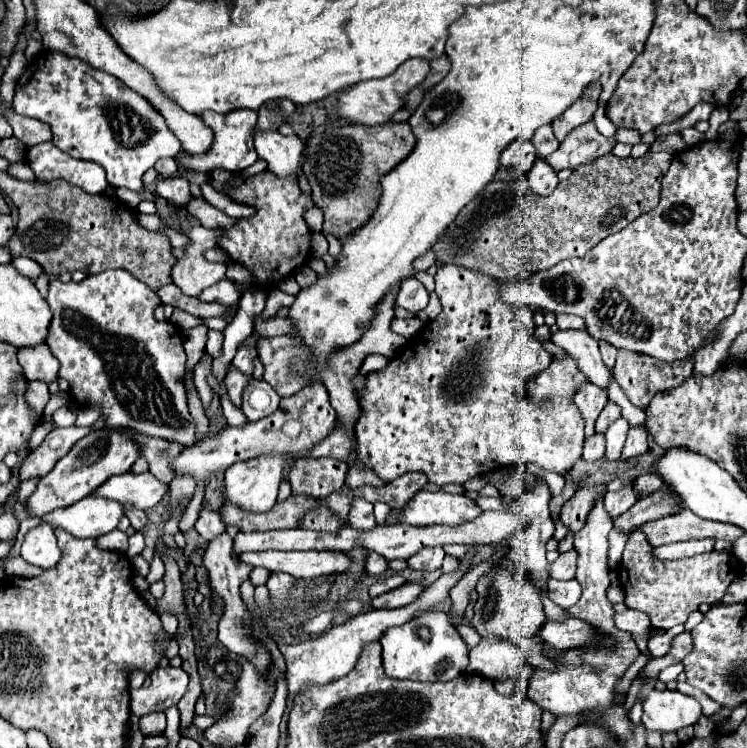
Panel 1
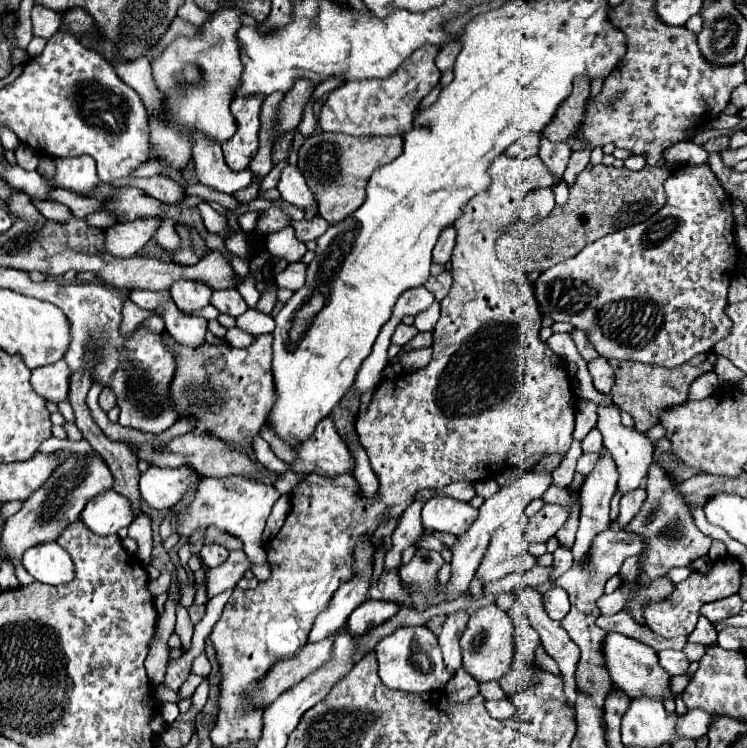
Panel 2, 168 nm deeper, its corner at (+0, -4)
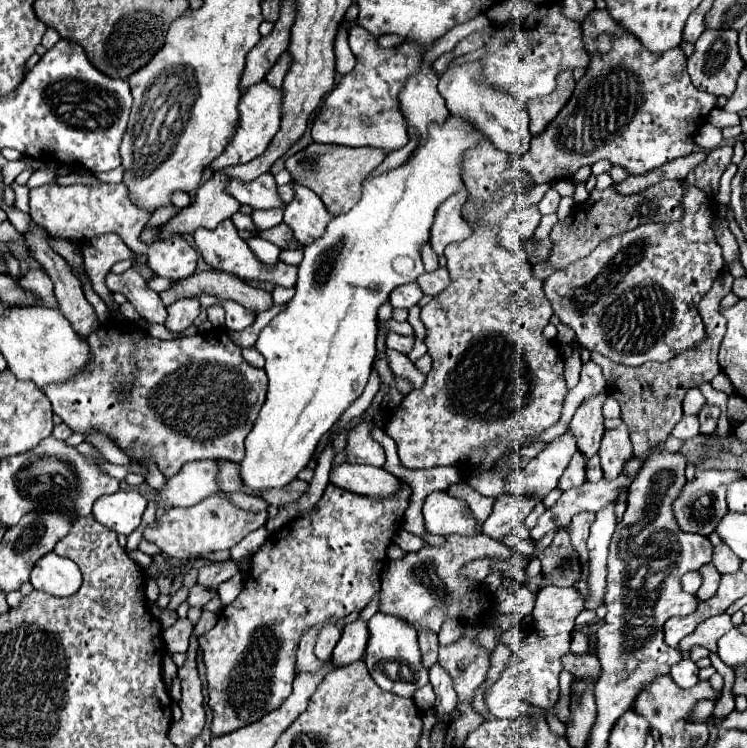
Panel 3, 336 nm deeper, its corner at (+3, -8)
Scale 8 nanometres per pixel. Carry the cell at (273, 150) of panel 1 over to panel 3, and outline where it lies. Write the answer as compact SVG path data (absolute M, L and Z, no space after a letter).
M295 184L295 200L285 206L283 218L293 232L293 238L301 246L309 246L313 240L325 234L325 228L331 220L333 214L325 208L321 198L315 192Z

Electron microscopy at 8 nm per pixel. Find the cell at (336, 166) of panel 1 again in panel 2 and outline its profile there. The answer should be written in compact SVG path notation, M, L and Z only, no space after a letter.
M318 132L306 138L298 150L298 168L308 188L314 192L318 214L330 224L338 224L356 212L366 200L366 182L372 172L402 154L402 136L344 136L334 132Z

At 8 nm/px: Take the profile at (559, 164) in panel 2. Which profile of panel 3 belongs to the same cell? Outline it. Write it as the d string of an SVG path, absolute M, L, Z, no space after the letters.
M549 190L549 192L543 196L543 200L537 204L537 208L539 208L539 212L541 212L543 216L545 216L545 214L553 214L553 212L557 212L559 200L561 200L561 196L559 196L555 190Z

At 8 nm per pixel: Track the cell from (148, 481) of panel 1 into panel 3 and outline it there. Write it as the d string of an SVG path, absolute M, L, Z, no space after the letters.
M217 460L189 462L179 474L167 480L165 490L159 492L159 498L169 506L195 506L221 490L217 484L217 474Z

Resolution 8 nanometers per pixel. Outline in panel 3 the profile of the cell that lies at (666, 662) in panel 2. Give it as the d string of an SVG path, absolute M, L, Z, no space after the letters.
M683 658L677 666L673 666L671 670L671 678L679 688L693 688L699 682L699 668L695 666L693 660Z

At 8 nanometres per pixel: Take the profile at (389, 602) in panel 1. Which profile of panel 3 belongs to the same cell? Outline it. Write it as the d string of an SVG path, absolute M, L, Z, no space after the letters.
M355 620L355 622L347 624L343 628L341 640L337 642L337 646L331 654L331 662L337 668L341 668L341 666L361 660L365 656L367 640L369 640L369 632L367 632L367 624L363 620Z

